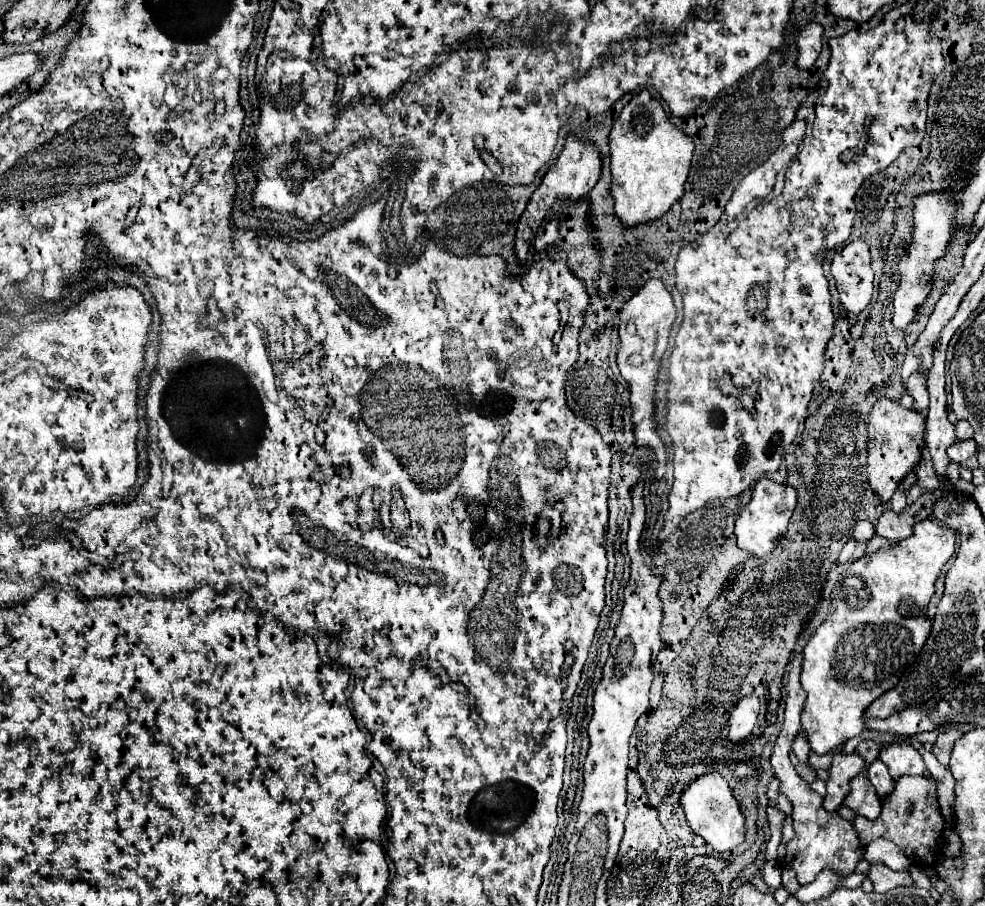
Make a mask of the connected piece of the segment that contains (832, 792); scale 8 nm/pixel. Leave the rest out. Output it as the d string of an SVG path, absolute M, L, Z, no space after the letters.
M834 754L832 764L828 768L828 780L826 780L826 796L824 796L824 808L828 812L838 810L842 806L844 796L850 792L848 782L864 770L864 760L856 754Z

